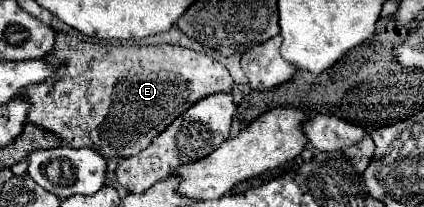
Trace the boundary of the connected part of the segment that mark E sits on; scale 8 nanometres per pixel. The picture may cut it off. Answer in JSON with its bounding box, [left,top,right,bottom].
[21,31,233,157]

